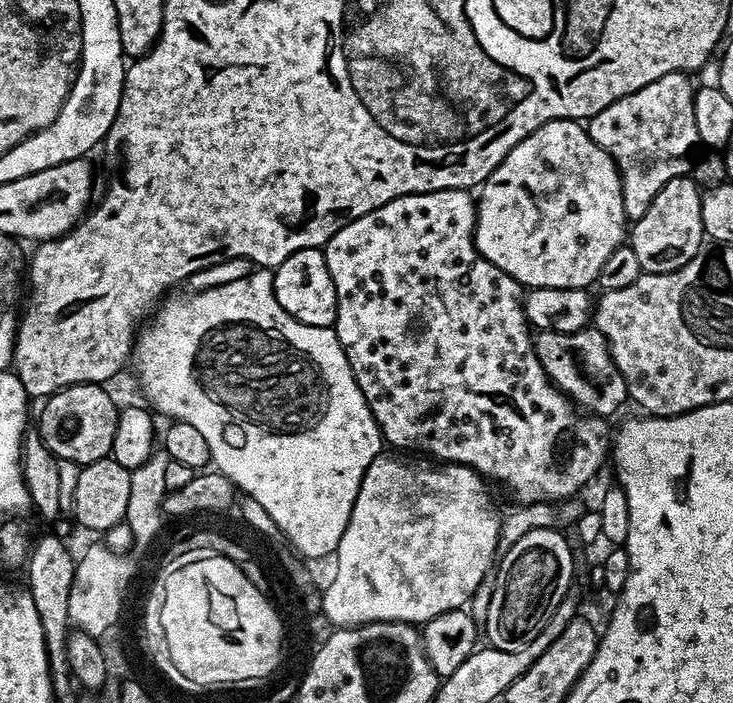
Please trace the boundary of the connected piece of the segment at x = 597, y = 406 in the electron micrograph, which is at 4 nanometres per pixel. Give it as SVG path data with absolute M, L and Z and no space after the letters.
M595 326L583 328L574 334L537 331L534 343L542 370L577 408L593 416L612 418L623 404L629 403L626 382L618 366L614 366L608 339Z

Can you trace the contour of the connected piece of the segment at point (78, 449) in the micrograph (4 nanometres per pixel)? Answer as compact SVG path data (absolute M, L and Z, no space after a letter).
M75 384L69 388L56 391L53 396L43 401L44 409L40 412L40 436L44 444L57 457L60 462L69 464L86 465L90 462L109 459L114 446L114 430L118 430L118 404L112 401L112 396L107 392L107 387L99 384Z

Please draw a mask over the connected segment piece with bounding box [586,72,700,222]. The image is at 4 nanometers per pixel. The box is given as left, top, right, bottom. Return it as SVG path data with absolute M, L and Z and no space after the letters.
M671 72L662 74L654 82L642 86L642 90L634 90L634 94L626 94L626 98L618 98L618 102L610 102L606 110L598 110L586 122L588 137L596 143L616 163L620 171L620 184L622 185L622 206L629 222L634 222L646 214L650 202L670 182L670 178L687 176L690 172L690 159L688 152L698 148L698 126L694 126L694 84L683 72Z

